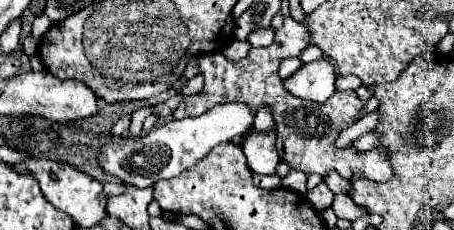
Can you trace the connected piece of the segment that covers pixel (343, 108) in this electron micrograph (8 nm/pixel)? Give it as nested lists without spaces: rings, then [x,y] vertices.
[[[290,16],[284,24],[276,30],[276,40],[268,48],[252,48],[244,60],[230,62],[224,58],[222,52],[208,52],[198,58],[200,74],[204,76],[204,86],[196,96],[184,98],[178,108],[172,112],[172,118],[186,118],[186,116],[200,116],[202,112],[210,110],[216,104],[226,102],[244,102],[250,106],[252,114],[256,114],[262,106],[272,110],[272,118],[276,122],[278,132],[278,154],[284,162],[290,164],[294,170],[302,170],[306,174],[320,174],[324,176],[330,170],[340,172],[340,176],[350,178],[354,174],[362,174],[376,182],[386,182],[392,178],[392,166],[388,162],[386,150],[370,150],[370,152],[356,152],[352,146],[338,150],[334,148],[334,140],[338,134],[354,124],[354,118],[360,114],[364,102],[358,100],[354,92],[334,92],[328,102],[316,104],[308,100],[300,100],[292,96],[283,86],[283,80],[278,71],[280,62],[284,58],[298,57],[308,46],[308,28]]]

